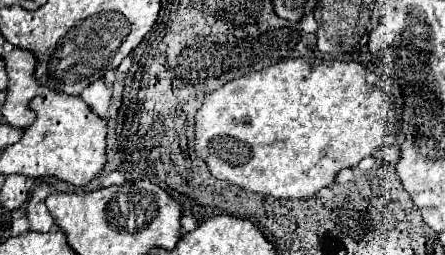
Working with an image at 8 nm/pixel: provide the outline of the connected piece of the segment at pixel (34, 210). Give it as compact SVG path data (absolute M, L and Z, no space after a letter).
M39 183L31 193L31 199L27 203L27 217L29 217L31 231L51 231L55 227L53 215L45 205L45 197L49 193L51 193L49 183Z

